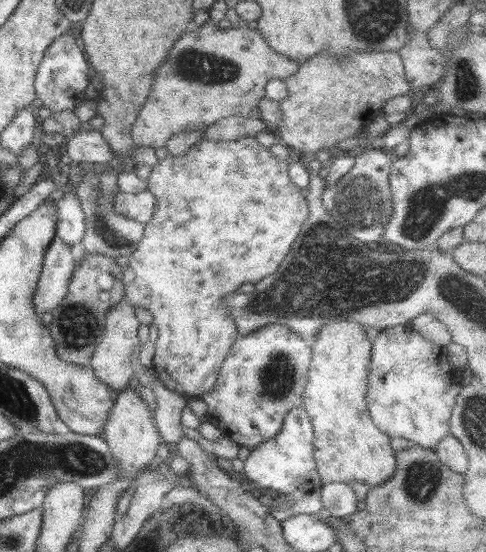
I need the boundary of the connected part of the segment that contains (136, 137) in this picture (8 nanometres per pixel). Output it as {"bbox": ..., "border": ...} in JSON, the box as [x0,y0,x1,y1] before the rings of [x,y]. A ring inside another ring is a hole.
{"bbox":[131,19,299,148],"border":[[[209,19],[202,25],[192,26],[174,43],[168,51],[166,61],[156,69],[151,81],[151,90],[131,127],[131,138],[136,145],[154,148],[165,147],[166,142],[183,129],[205,131],[223,117],[231,115],[256,116],[260,101],[266,97],[266,82],[274,79],[286,80],[299,69],[292,58],[275,52],[266,38],[257,30],[245,27],[219,28],[218,23]]]}

